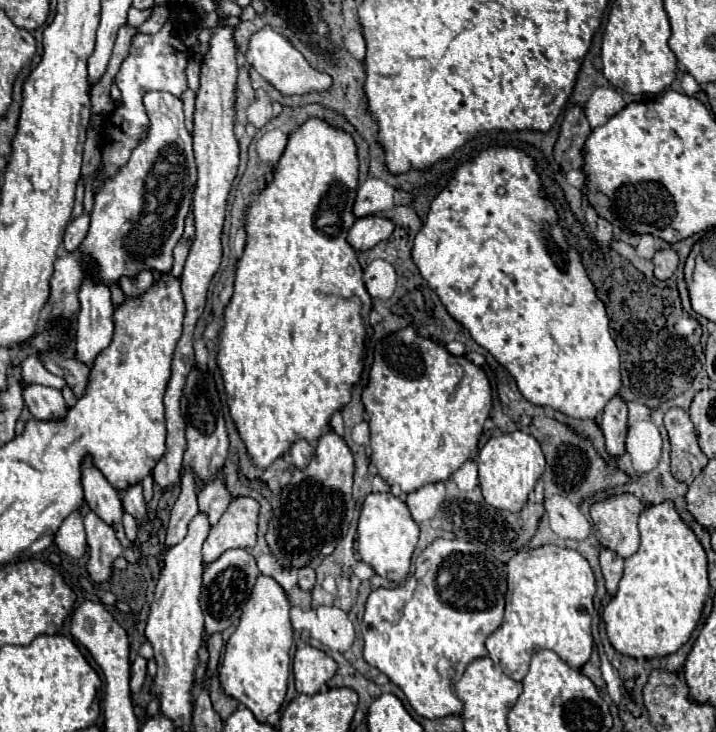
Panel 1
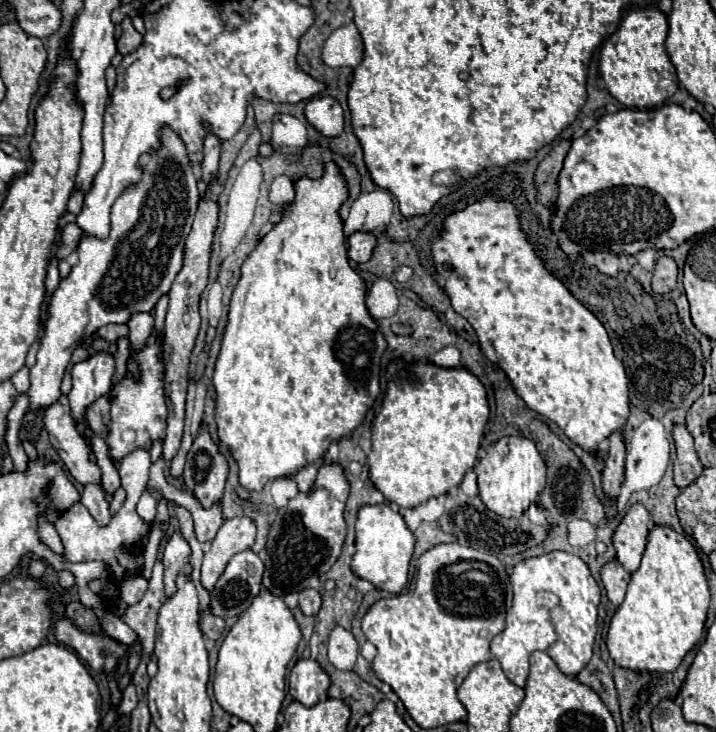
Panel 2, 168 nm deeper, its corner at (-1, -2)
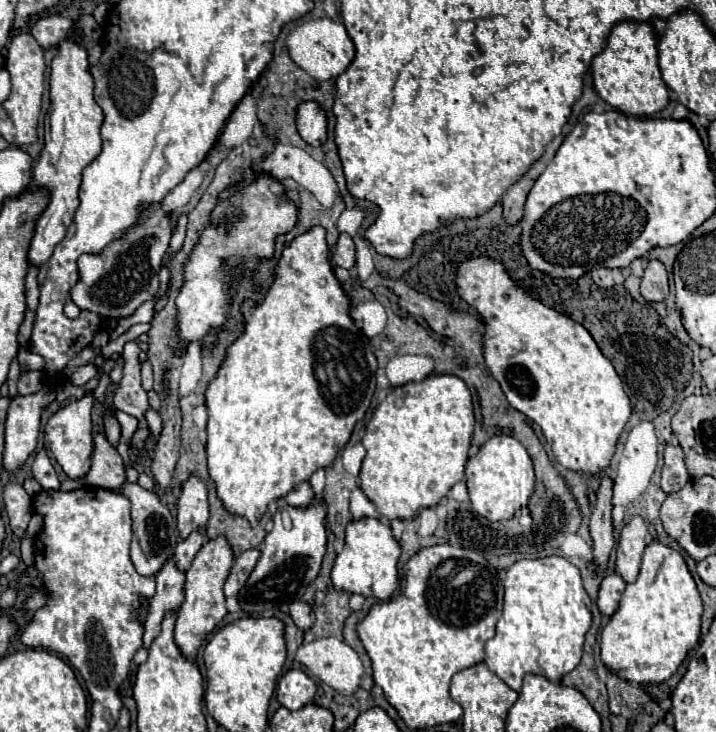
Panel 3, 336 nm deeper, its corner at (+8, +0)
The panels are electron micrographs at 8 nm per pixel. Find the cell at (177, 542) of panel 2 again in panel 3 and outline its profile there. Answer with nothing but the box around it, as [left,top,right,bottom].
[143,559,185,647]

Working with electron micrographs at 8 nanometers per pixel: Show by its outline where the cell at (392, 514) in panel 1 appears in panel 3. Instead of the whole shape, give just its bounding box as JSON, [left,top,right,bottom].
[331,519,401,601]

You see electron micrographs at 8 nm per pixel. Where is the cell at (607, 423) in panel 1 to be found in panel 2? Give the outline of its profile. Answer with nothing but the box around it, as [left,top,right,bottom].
[602,431,624,497]

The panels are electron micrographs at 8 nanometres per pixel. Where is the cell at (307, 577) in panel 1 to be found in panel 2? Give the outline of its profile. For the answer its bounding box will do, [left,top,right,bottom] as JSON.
[300,587,320,615]

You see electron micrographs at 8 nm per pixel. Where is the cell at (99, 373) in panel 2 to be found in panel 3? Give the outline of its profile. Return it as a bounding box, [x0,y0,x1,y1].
[45,395,93,477]

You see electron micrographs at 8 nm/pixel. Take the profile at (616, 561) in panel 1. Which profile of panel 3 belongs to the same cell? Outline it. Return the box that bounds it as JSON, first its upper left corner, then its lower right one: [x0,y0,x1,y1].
[597,573,627,617]

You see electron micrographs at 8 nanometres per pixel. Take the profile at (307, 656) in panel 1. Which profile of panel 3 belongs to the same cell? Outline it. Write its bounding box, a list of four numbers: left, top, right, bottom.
[277,669,317,711]

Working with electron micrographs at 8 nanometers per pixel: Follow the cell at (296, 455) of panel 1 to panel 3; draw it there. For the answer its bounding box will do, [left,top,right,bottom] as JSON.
[285,483,313,507]

